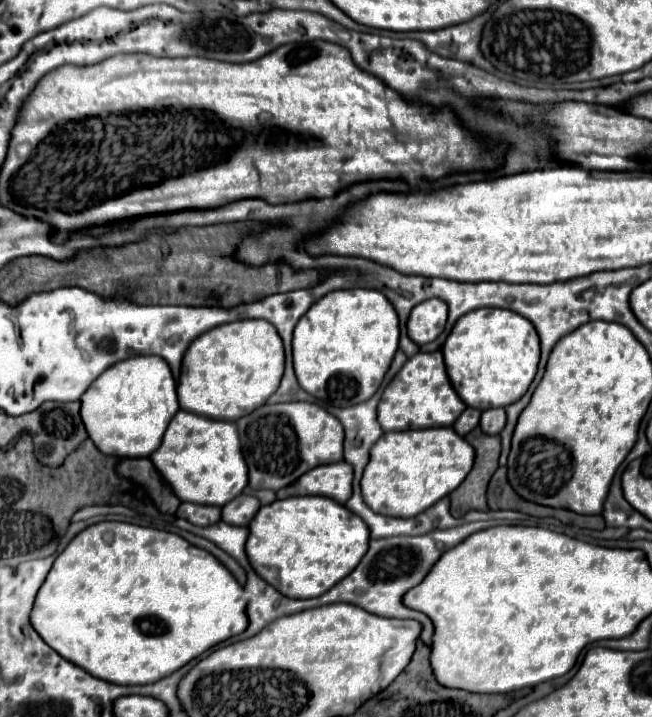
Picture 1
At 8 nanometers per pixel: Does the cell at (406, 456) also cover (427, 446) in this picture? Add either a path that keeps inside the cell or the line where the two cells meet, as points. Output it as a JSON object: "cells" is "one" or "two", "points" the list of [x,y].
{"cells":"one","points":[[418,455]]}

